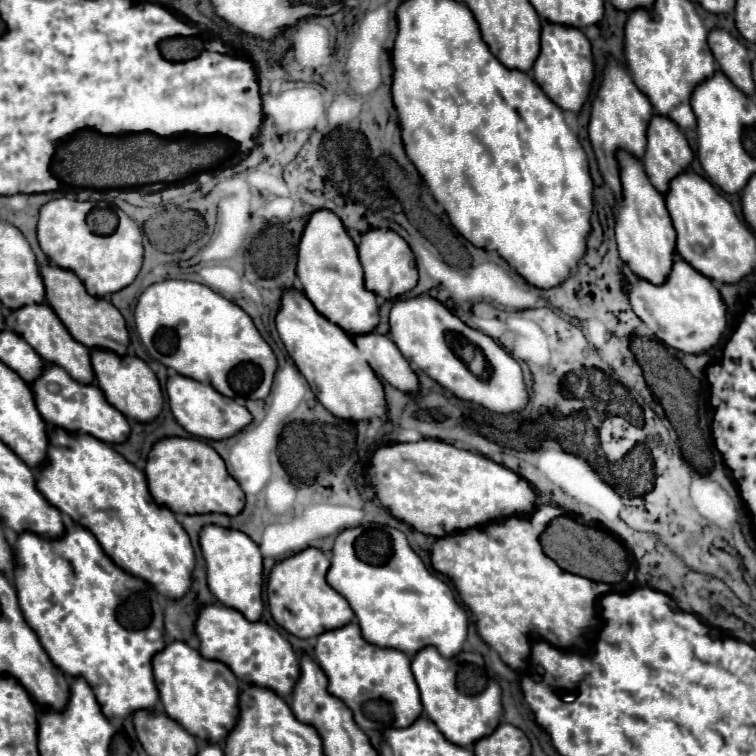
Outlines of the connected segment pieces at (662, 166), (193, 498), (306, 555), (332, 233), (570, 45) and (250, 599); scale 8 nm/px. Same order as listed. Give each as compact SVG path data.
M652 116L648 124L648 146L642 158L644 170L658 192L668 190L668 182L684 172L692 162L692 150L684 132L666 116Z
M162 438L146 458L146 480L154 500L168 506L172 512L208 514L222 512L236 516L244 508L244 492L238 482L228 474L224 460L218 452L196 438Z
M306 548L278 564L268 578L268 606L274 622L298 638L312 638L326 630L340 628L354 618L350 604L326 582L330 560L318 548Z
M326 208L316 210L302 232L298 244L298 266L296 274L302 282L306 298L314 308L330 322L338 324L348 334L366 334L378 324L378 300L374 292L364 288L364 272L358 262L354 240L348 236L342 220Z
M542 22L542 38L540 38L540 54L532 66L532 76L542 92L562 110L578 112L588 98L590 84L594 80L594 64L592 50L588 38L582 30L574 26L562 26L552 22Z
M206 524L200 532L200 548L206 560L206 580L210 592L228 608L238 610L248 620L260 620L262 602L262 556L258 546L240 530Z

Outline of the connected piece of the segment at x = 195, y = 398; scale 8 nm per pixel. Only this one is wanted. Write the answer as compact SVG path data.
M174 374L166 380L166 394L168 394L170 410L176 422L192 436L198 436L204 440L228 438L252 422L252 414L242 404L218 394L210 384L202 384L180 374Z

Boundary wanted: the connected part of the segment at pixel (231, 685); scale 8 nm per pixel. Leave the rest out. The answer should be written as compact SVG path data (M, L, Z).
M170 642L152 658L154 680L164 712L202 742L220 742L236 724L238 678L226 664L206 660L186 642Z

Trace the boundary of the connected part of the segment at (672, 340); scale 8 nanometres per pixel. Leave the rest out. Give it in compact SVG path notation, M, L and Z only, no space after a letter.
M676 256L668 280L660 286L648 280L634 280L624 284L628 288L628 300L636 316L654 332L654 336L686 354L700 354L718 344L726 328L726 306L716 290L714 282L700 276L686 260Z

